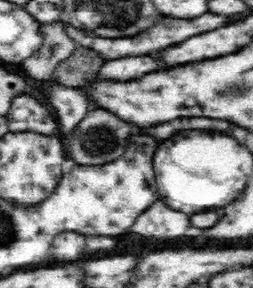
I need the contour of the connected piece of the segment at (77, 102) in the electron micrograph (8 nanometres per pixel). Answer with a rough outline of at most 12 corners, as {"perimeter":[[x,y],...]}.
{"perimeter":[[51,88],[51,106],[64,139],[99,108],[87,90]]}

